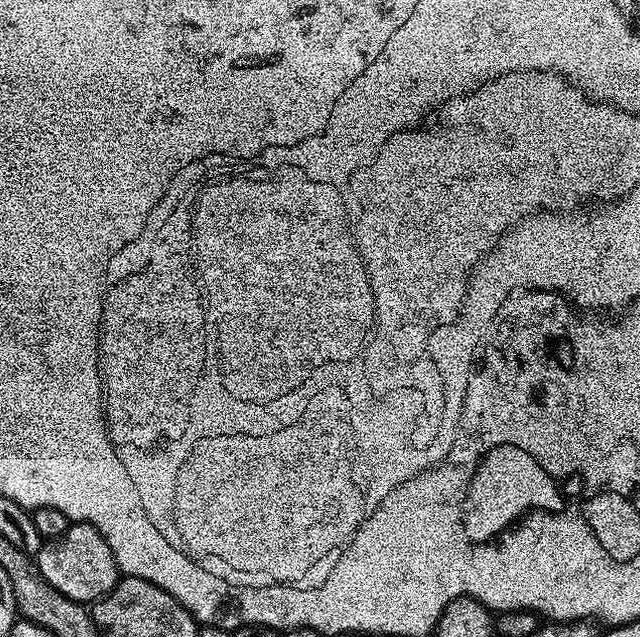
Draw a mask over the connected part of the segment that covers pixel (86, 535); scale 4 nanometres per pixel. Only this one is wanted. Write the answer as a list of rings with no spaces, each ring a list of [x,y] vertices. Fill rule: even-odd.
[[[71,522],[70,528],[60,533],[60,537],[45,540],[37,553],[36,562],[42,576],[60,589],[64,597],[83,605],[93,604],[107,595],[120,578],[116,557],[112,557],[108,541],[87,523]]]

